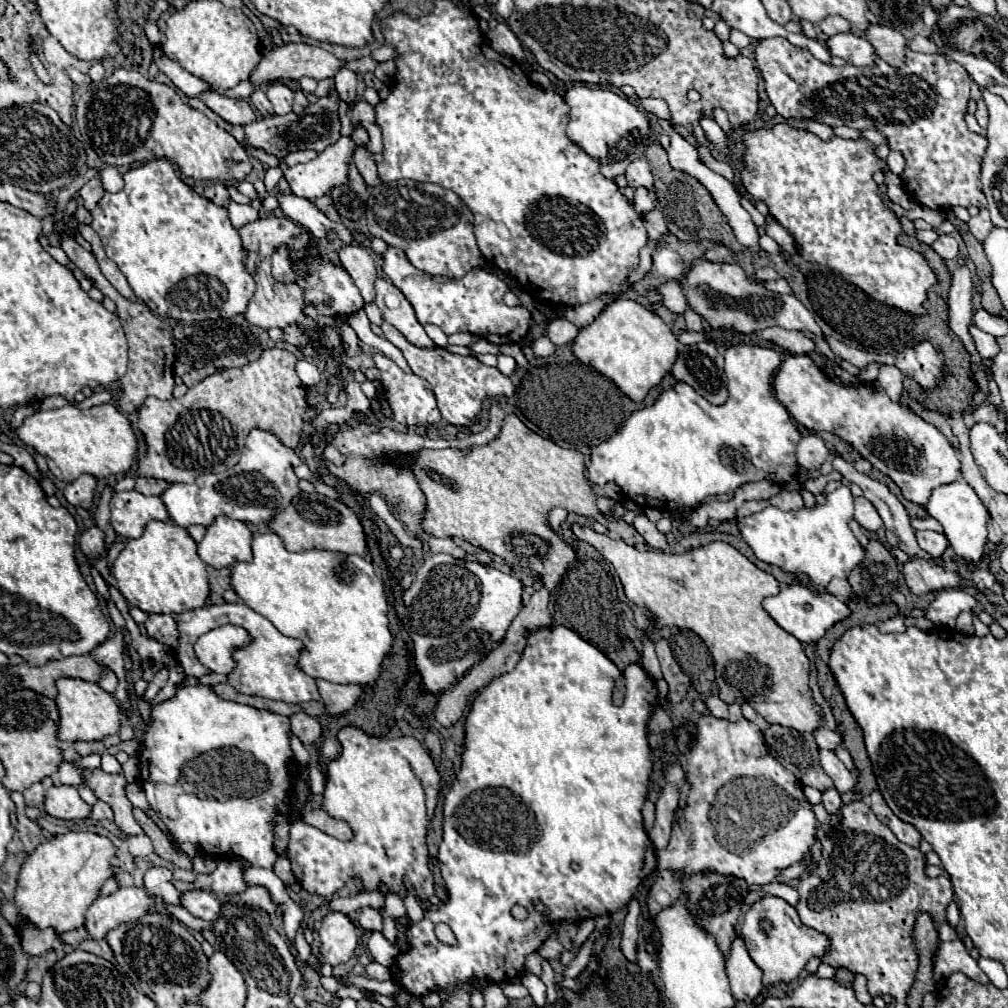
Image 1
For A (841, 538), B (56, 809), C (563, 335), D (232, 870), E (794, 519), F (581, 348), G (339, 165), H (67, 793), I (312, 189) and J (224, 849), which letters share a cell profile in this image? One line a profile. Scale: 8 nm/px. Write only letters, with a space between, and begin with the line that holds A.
A E
B H
C
D
F
G I
J

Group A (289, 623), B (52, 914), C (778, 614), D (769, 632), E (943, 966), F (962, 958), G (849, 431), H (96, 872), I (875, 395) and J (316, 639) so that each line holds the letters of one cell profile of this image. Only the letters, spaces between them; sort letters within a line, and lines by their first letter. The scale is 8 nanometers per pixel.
A J
B H
C
D
E F
G I

